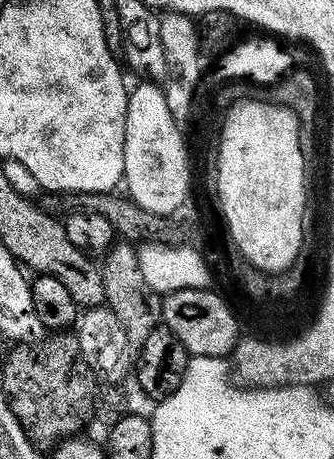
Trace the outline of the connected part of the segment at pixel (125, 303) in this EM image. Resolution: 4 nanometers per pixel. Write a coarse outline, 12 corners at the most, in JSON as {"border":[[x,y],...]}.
{"border":[[137,248],[103,256],[104,303],[134,349],[162,323],[162,295],[142,277]]}

